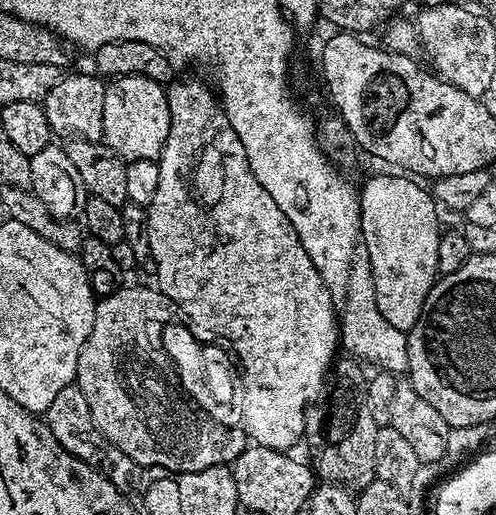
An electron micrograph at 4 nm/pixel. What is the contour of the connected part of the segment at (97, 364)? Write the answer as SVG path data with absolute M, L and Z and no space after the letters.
M122 286L110 296L100 297L93 305L93 325L79 350L77 358L77 389L87 398L87 406L91 410L91 418L95 426L109 443L115 445L134 465L141 465L145 470L157 468L167 472L198 472L220 464L229 466L239 458L239 454L247 447L244 427L220 424L205 426L197 432L187 434L177 428L171 430L159 416L159 382L161 372L177 372L171 362L167 350L163 350L162 327L170 323L171 305L168 298L156 287L128 288Z

